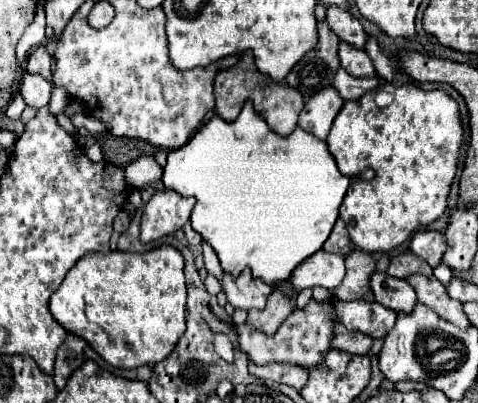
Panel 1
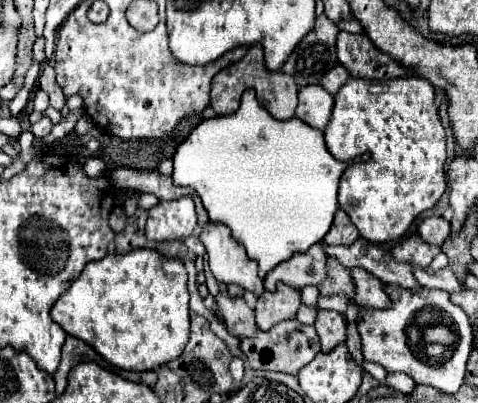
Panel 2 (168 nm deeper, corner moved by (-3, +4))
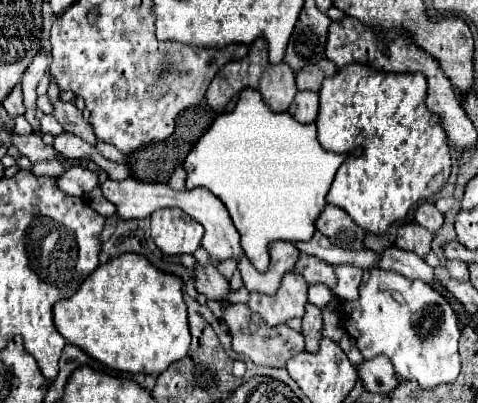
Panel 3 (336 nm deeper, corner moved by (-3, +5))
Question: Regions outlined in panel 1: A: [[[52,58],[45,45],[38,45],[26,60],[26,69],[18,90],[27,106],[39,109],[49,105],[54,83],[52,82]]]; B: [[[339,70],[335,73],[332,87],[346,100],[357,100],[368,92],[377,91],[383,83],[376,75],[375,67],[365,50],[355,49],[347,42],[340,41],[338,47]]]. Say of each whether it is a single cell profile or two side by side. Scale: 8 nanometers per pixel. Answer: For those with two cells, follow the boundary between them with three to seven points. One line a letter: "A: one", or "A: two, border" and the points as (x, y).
A: two, border (24, 70), (40, 73), (51, 81)
B: two, border (340, 67), (343, 67), (355, 77), (375, 76)

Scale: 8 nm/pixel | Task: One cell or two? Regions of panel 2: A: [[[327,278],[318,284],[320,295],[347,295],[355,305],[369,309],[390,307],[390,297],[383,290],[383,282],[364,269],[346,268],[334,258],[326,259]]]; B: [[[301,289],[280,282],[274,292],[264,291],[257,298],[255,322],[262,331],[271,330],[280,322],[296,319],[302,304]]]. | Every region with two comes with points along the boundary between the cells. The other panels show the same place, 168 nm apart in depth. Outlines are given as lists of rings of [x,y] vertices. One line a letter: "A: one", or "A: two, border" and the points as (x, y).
A: two, border (349, 269), (350, 280), (354, 286), (352, 299)
B: one

